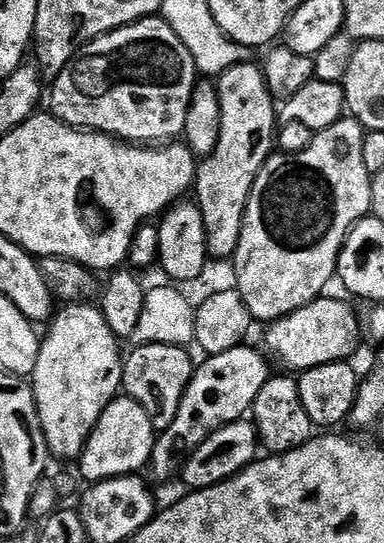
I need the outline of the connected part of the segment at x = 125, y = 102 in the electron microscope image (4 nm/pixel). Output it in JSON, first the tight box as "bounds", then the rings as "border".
{"bounds":[49,16,201,144],"border":[[[152,16],[94,38],[54,78],[55,83],[49,86],[49,110],[66,126],[110,134],[112,138],[132,144],[159,144],[174,139],[171,138],[174,134],[182,135],[186,131],[187,114],[191,111],[193,92],[201,75],[195,68],[189,48],[181,44],[181,36],[177,36],[161,16]]]}

